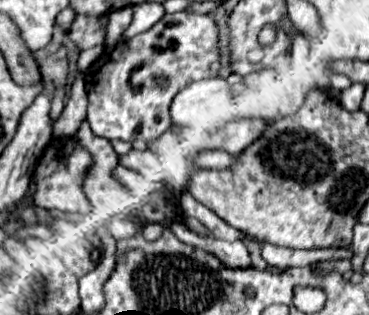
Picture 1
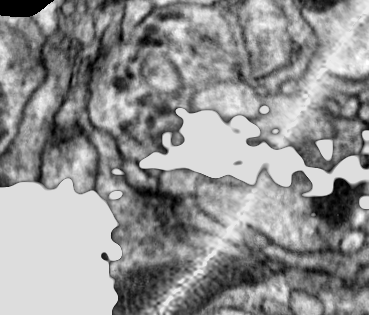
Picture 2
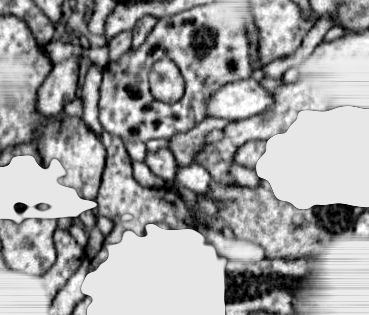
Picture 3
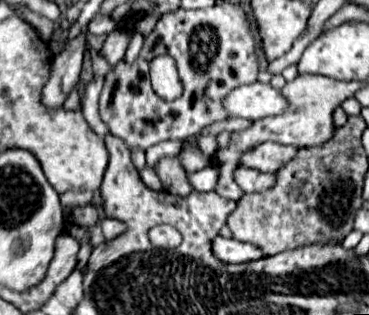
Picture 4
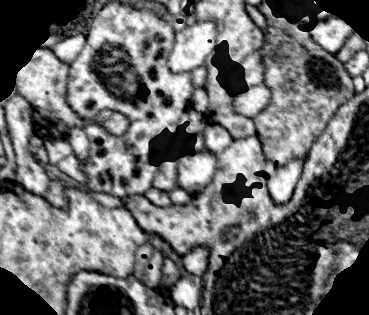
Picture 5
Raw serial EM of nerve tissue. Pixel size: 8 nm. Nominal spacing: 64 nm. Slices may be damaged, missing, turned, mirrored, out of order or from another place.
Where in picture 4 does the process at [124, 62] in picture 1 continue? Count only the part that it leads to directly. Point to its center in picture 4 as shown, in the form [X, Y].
[214, 51]

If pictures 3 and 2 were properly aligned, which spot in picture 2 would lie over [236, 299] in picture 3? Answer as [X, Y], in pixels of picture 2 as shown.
[243, 283]

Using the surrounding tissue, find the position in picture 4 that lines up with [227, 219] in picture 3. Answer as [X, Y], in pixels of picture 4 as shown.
[225, 222]

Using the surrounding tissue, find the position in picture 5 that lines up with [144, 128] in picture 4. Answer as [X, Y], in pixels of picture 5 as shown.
[130, 168]

